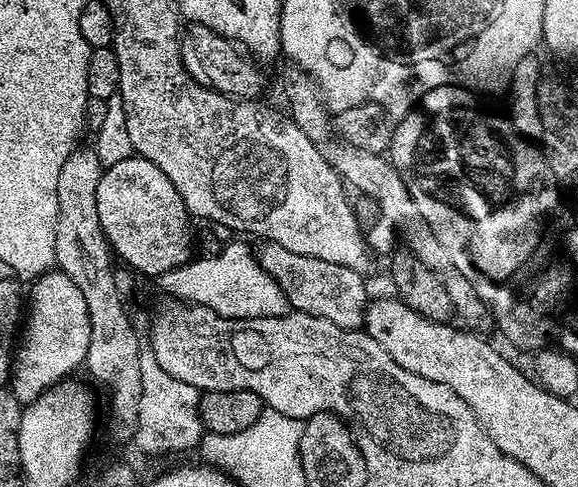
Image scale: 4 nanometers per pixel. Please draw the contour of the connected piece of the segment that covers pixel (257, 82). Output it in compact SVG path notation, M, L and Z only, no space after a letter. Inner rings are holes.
M192 23L184 26L181 39L181 58L186 71L200 85L214 89L216 93L224 93L238 99L257 99L262 96L261 88L265 85L265 77L261 74L262 66L238 41L232 41L219 35L211 27Z

